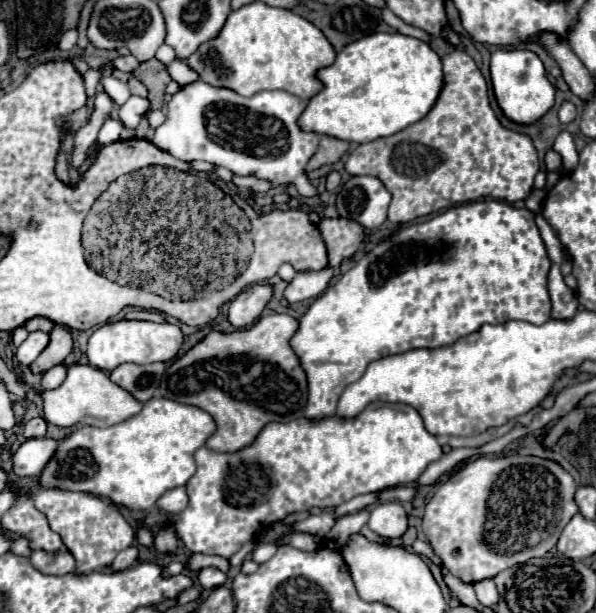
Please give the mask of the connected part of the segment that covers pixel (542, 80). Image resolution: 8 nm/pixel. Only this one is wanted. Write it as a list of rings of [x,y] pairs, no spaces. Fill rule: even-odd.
[[[495,50],[491,54],[491,82],[503,114],[513,122],[533,124],[553,106],[555,88],[547,78],[541,58],[531,50]]]

